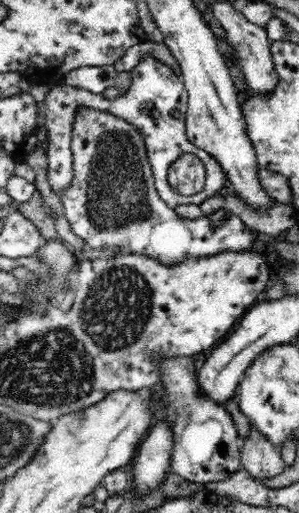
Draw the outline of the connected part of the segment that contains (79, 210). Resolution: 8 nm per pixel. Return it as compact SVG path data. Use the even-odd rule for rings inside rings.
M80 109L76 114L71 131L71 152L73 157L72 181L59 193L64 205L64 217L71 230L92 249L108 249L107 253L146 254L162 264L179 264L188 257L209 256L224 250L251 249L258 241L259 231L248 228L240 217L226 211L225 218L218 227L212 228L210 214L202 214L191 220L183 218L159 196L155 188L153 173L145 153L143 137L139 129L120 117L104 114L98 110ZM119 246L122 251L115 251Z

